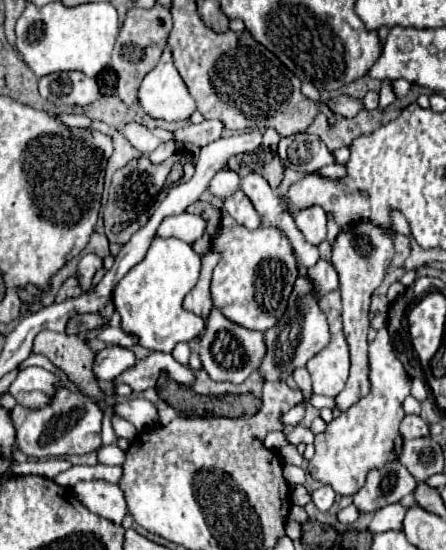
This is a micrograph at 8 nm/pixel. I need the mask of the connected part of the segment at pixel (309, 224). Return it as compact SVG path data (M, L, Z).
M310 206L298 212L296 224L302 230L304 238L318 246L326 238L326 212L320 206Z

